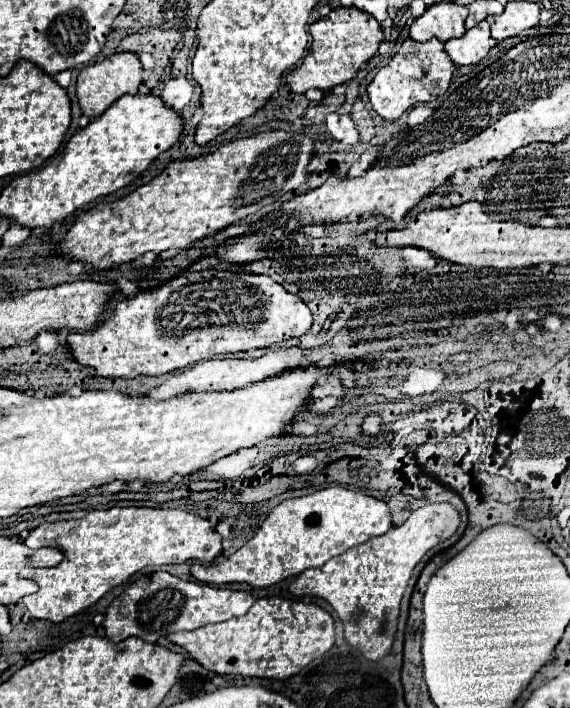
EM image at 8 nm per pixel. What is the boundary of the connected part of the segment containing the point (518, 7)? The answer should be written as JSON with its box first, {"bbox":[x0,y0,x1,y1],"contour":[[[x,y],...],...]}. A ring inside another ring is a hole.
{"bbox":[487,1,539,41],"contour":[[[509,1],[499,17],[487,21],[491,23],[491,37],[503,41],[535,27],[539,23],[539,5],[533,1]]]}

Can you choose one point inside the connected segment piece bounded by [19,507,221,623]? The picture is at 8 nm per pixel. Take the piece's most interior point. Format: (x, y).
(102, 550)

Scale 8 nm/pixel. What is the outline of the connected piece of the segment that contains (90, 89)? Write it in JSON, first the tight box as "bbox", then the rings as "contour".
{"bbox":[77,53,141,119],"contour":[[[115,53],[101,63],[93,63],[85,67],[77,77],[77,99],[79,107],[85,117],[93,119],[99,117],[105,109],[113,105],[123,95],[137,95],[137,89],[141,85],[141,63],[135,53]]]}

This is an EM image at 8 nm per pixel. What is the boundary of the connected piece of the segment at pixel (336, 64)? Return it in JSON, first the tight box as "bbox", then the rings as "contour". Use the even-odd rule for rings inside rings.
{"bbox":[287,7,383,93],"contour":[[[349,7],[333,9],[327,17],[321,17],[310,25],[311,47],[307,49],[303,63],[289,71],[287,85],[293,93],[305,93],[307,89],[331,91],[337,85],[347,83],[355,77],[357,69],[377,53],[379,43],[383,41],[383,33],[379,21],[375,21],[369,13]]]}

